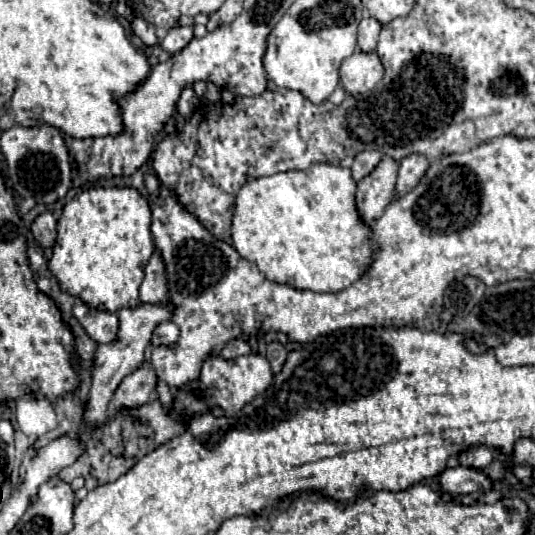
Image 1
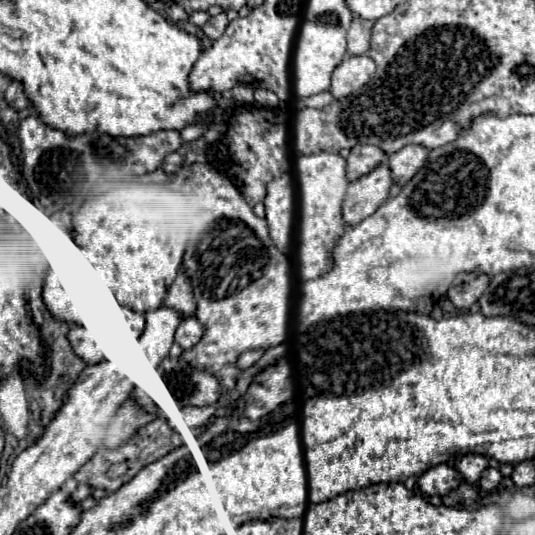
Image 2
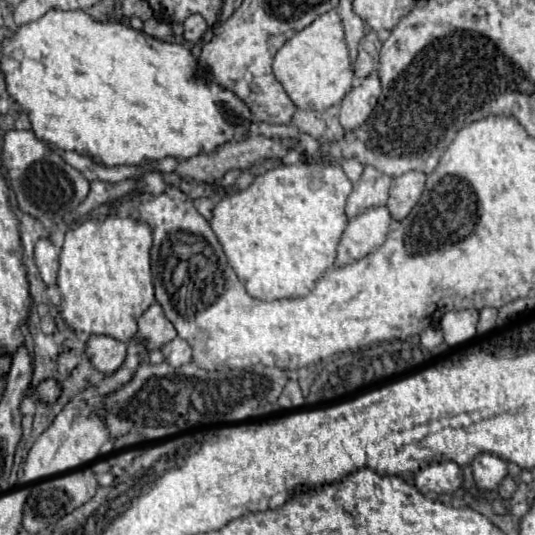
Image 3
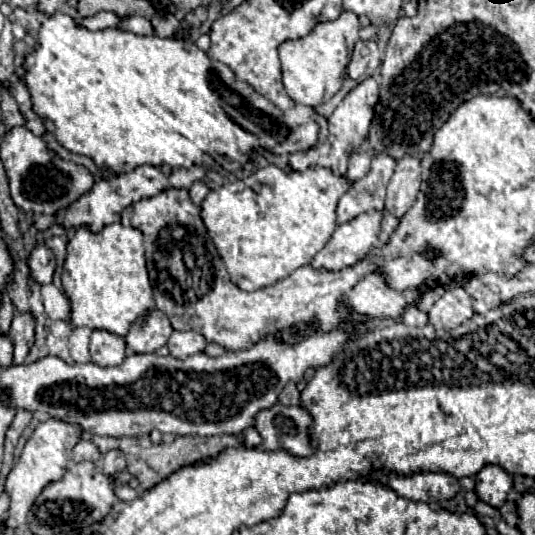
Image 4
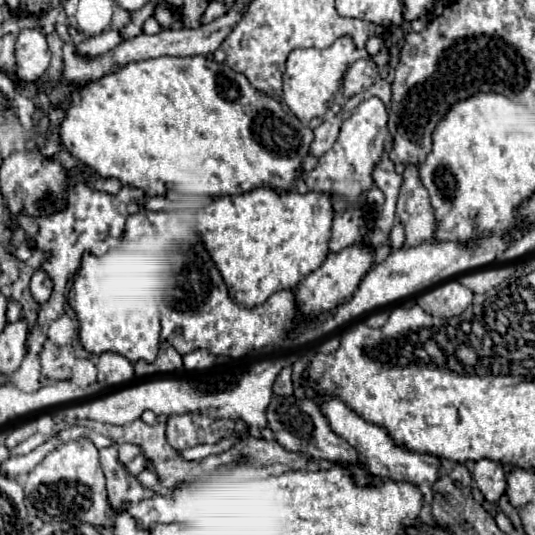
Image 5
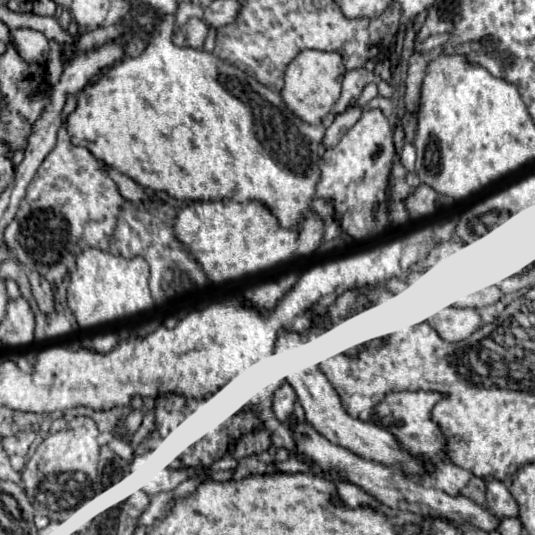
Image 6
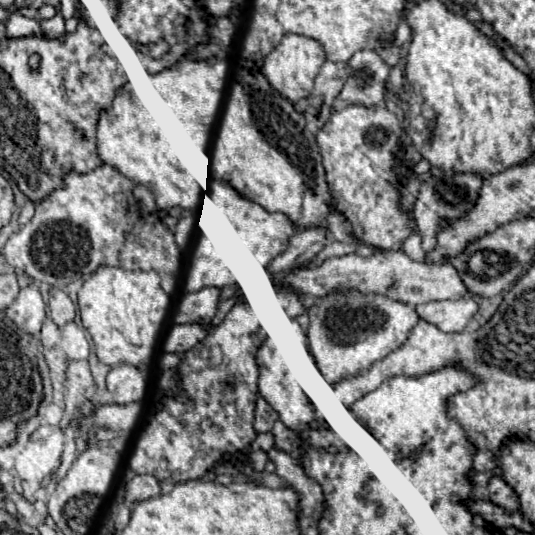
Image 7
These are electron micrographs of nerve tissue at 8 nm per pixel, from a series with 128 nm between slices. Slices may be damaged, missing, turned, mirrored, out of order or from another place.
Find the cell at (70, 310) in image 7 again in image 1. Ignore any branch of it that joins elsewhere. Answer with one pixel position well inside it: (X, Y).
(44, 230)

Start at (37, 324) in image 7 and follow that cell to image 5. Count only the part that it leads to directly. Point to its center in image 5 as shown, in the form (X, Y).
(11, 347)

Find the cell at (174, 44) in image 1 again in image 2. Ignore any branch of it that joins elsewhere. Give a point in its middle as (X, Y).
(217, 25)

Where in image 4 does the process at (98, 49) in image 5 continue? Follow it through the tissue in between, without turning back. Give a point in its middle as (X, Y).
(138, 25)

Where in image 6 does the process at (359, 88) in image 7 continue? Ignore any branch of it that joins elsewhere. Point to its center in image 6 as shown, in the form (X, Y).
(343, 123)

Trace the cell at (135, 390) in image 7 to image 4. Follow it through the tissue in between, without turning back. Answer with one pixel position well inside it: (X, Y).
(108, 350)

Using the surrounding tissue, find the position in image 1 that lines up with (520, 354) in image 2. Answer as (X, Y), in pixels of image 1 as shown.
(520, 361)

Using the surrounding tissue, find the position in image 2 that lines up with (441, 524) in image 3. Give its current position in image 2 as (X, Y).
(429, 527)

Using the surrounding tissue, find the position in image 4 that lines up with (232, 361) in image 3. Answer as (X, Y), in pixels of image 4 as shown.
(229, 351)

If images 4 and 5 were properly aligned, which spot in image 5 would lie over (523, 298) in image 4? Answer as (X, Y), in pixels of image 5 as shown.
(518, 283)

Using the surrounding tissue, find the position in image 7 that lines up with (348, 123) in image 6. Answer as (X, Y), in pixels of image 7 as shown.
(336, 102)

